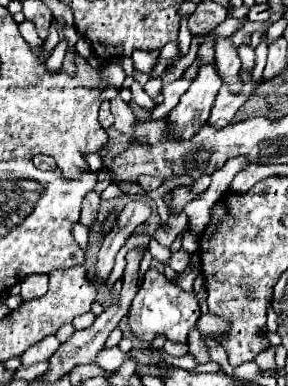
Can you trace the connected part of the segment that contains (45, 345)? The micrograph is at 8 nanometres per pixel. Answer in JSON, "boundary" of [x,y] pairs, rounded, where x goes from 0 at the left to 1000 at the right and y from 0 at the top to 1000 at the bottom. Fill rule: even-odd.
{"boundary":[[[174,868],[97,902],[73,922],[73,948],[104,948],[163,935],[208,899],[212,889],[191,868]]]}

